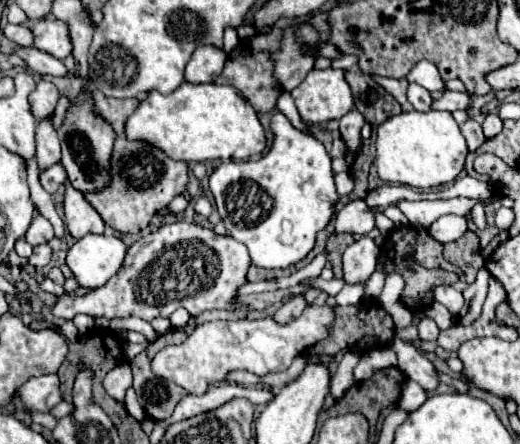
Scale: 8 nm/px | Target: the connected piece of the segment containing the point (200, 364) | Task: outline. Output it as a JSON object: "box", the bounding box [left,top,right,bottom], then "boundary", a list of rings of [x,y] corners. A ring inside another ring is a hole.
{"box":[152,305,334,395],"boundary":[[[308,305],[298,319],[294,319],[292,323],[286,323],[286,325],[276,323],[272,317],[262,317],[262,319],[254,319],[254,321],[240,319],[240,321],[202,323],[202,325],[196,325],[196,329],[188,335],[188,339],[184,343],[168,345],[162,351],[158,351],[156,357],[152,359],[152,371],[156,375],[160,375],[162,379],[168,379],[168,381],[184,387],[192,395],[202,395],[210,385],[224,381],[226,373],[230,373],[230,371],[242,369],[242,371],[250,371],[258,377],[272,373],[272,371],[286,371],[296,355],[304,353],[308,347],[316,345],[318,341],[322,341],[328,335],[332,319],[334,319],[334,309],[330,305],[322,305],[322,307]]]}

